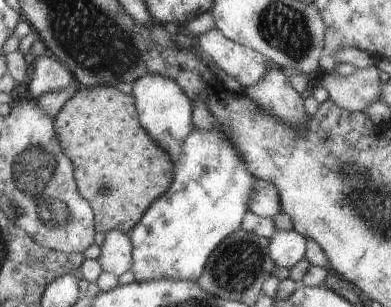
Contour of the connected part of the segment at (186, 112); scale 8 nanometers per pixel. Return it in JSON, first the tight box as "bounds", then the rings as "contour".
{"bounds":[132,75,194,165],"contour":[[[144,75],[134,81],[132,89],[132,97],[134,97],[138,119],[142,129],[162,147],[162,151],[166,151],[172,159],[172,163],[178,165],[178,157],[182,153],[182,143],[184,139],[190,135],[190,131],[194,129],[192,121],[193,103],[190,98],[180,89],[176,81],[166,79],[162,75]]]}

